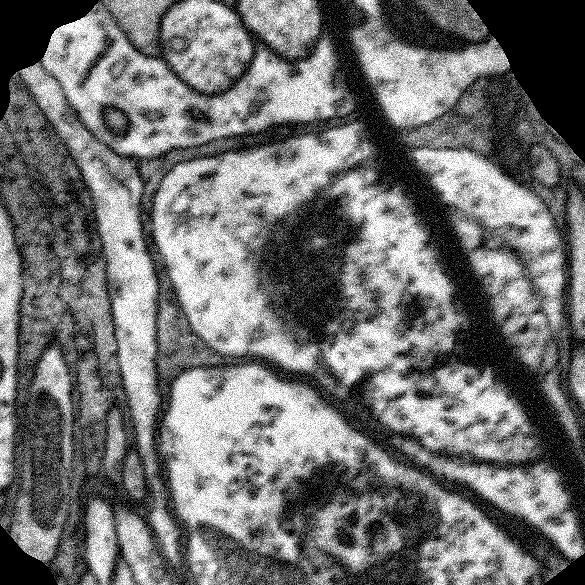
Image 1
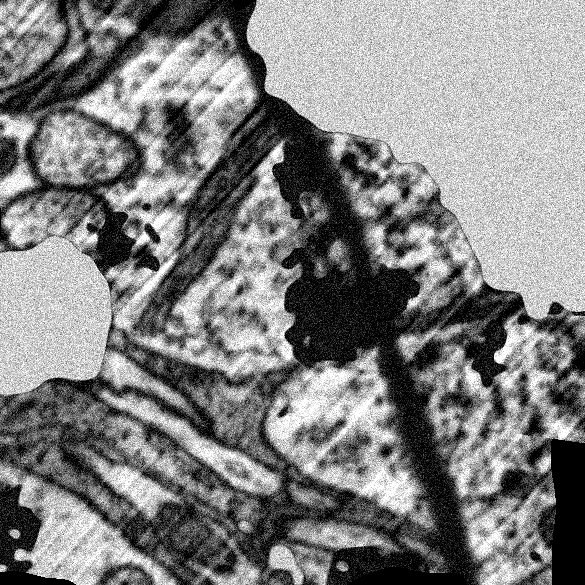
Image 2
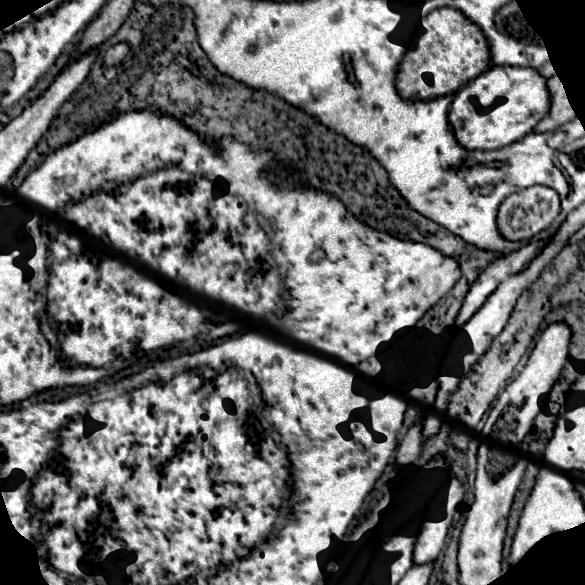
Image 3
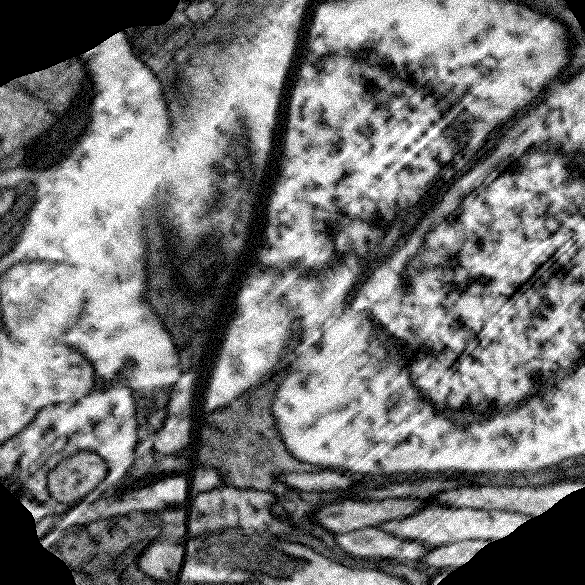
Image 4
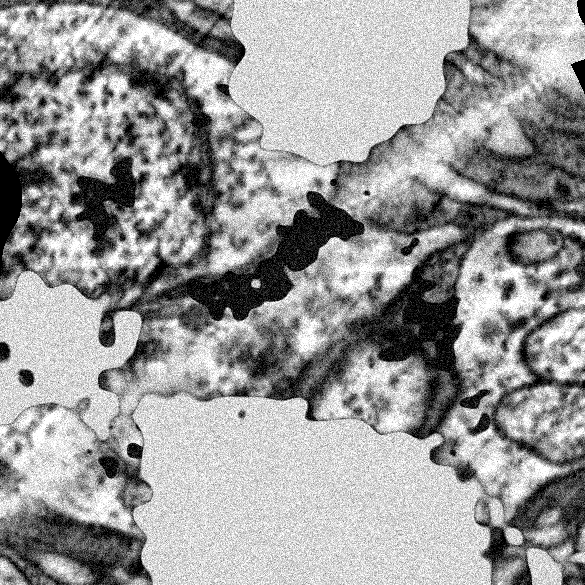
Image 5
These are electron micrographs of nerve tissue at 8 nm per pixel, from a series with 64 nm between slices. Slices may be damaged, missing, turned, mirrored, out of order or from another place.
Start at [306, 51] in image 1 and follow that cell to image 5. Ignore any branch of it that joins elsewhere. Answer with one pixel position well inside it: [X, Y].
[558, 420]

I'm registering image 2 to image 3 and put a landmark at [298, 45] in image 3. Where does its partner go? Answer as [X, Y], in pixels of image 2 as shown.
[203, 72]

